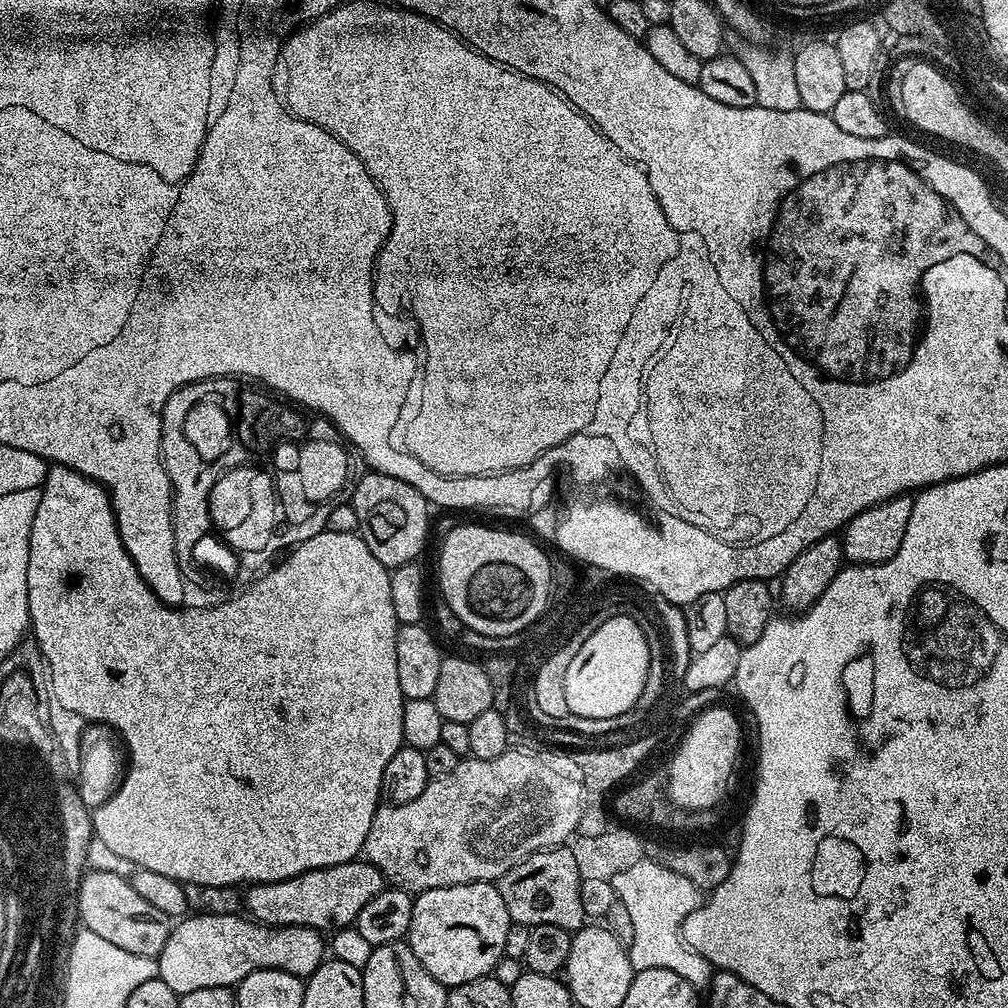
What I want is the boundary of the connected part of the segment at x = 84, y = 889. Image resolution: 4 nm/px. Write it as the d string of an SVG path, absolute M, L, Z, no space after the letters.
M93 869L85 873L79 887L78 914L83 927L101 935L106 942L131 954L155 958L166 946L166 938L170 938L174 927L173 917L150 906L127 877Z

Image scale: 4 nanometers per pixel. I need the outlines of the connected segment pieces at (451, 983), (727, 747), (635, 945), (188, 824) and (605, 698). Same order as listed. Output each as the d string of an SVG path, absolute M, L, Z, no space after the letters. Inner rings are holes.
M492 882L459 884L449 888L426 890L413 899L406 943L414 950L418 962L422 962L426 970L430 970L430 974L438 983L451 990L457 988L459 984L493 975L496 971L496 963L505 956L504 948L508 944L509 935L510 921L506 914L506 902L502 902L499 887Z
M705 707L695 717L697 720L689 726L672 756L666 796L677 809L685 812L715 809L728 792L728 783L736 768L736 755L740 752L740 724L730 709L720 707Z
M643 858L636 866L619 871L611 880L616 898L626 906L634 925L634 938L627 945L628 957L636 972L642 970L674 970L681 978L686 978L690 986L704 990L711 985L714 969L709 960L702 958L684 940L680 927L684 919L702 903L702 890L690 882L690 878L682 878L674 870L670 870L659 859Z
M53 463L48 469L40 493L42 494L42 502L38 502L38 514L34 514L34 526L30 526L30 562L26 566L26 594L28 595L28 619L31 635L36 635L36 644L40 647L41 654L44 655L45 661L43 660L43 663L46 665L47 679L52 680L58 686L60 700L65 700L68 708L73 708L75 714L84 722L107 724L108 727L113 728L126 749L126 767L116 792L106 802L102 802L102 806L98 806L91 813L94 835L102 838L109 849L126 858L129 865L154 870L154 874L166 874L166 878L179 880L183 885L251 886L254 884L273 884L279 880L289 880L315 868L329 868L357 859L363 853L366 834L370 834L370 822L374 818L376 809L382 803L380 787L382 786L382 774L386 774L386 762L390 762L390 758L394 758L396 751L404 744L402 710L404 709L405 698L402 694L402 686L398 686L398 654L396 653L396 629L398 625L394 614L394 602L390 602L390 572L382 562L378 562L378 558L374 558L374 554L370 554L370 546L366 546L366 542L356 532L350 534L338 534L327 530L317 532L299 541L289 551L293 552L284 561L281 559L279 563L269 567L263 575L253 580L247 588L239 594L233 595L229 599L232 600L229 604L220 604L217 608L211 608L211 606L202 608L169 606L163 604L150 590L148 583L140 577L138 566L134 566L134 562L120 537L120 527L116 524L116 515L112 509L112 500L108 497L108 489L103 484L78 474L73 468L68 468L65 464Z
M612 617L603 621L586 642L582 642L582 650L574 654L574 662L566 670L564 695L562 703L567 711L582 718L608 719L626 714L642 694L643 684L646 682L648 670L648 644L646 636L639 629L639 624L632 617Z

